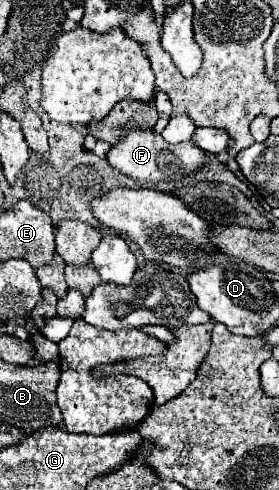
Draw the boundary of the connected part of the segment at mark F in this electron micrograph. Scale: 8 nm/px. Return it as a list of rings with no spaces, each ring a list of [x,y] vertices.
[[[142,128],[128,130],[126,136],[122,136],[120,142],[110,146],[110,150],[108,150],[108,162],[116,170],[120,170],[122,174],[126,174],[138,182],[182,180],[186,176],[192,176],[196,170],[200,170],[204,160],[206,160],[206,152],[200,150],[196,144],[192,144],[192,142],[168,144],[154,130],[142,130]]]

